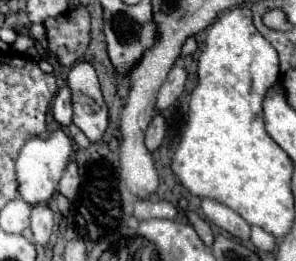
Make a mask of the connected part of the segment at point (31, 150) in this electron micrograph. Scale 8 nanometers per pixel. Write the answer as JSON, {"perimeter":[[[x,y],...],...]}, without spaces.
{"perimeter":[[[56,130],[54,134],[50,134],[50,138],[42,140],[42,138],[32,138],[24,144],[24,148],[18,154],[16,160],[16,176],[18,176],[18,194],[26,204],[42,204],[48,202],[54,192],[56,186],[66,170],[66,162],[72,154],[72,140],[64,130]]]}

